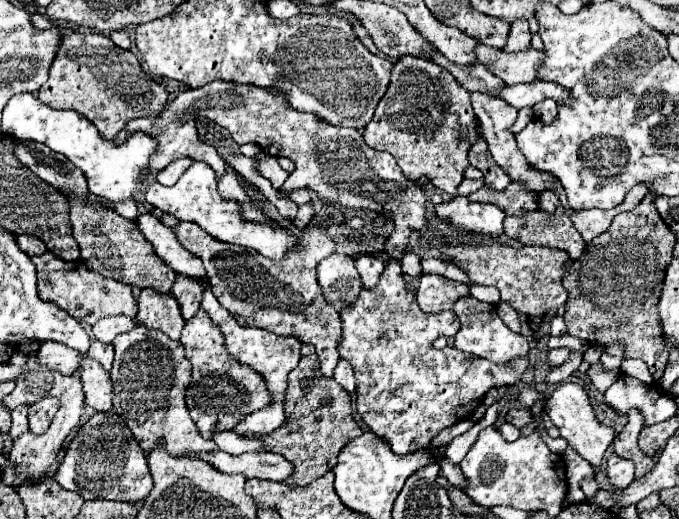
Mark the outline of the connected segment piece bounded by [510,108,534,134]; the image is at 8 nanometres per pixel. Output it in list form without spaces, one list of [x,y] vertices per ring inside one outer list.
[[[522,108],[522,110],[520,110],[520,116],[516,118],[516,122],[514,122],[514,125],[510,128],[511,132],[513,134],[520,132],[520,130],[522,130],[522,128],[524,128],[524,126],[533,119],[533,108]]]

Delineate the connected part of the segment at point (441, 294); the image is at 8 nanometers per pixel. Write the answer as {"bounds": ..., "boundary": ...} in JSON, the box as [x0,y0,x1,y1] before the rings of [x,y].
{"bounds":[418,274,468,312],"boundary":[[[424,274],[418,286],[418,304],[424,312],[442,312],[452,310],[452,304],[460,298],[468,296],[468,286],[460,282],[452,282],[437,274]]]}

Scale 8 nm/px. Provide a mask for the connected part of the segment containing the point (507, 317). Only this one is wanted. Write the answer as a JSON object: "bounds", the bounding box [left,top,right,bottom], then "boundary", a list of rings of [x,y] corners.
{"bounds":[498,302,520,332],"boundary":[[[506,302],[498,304],[498,314],[504,320],[504,324],[512,330],[512,332],[520,332],[520,314]]]}

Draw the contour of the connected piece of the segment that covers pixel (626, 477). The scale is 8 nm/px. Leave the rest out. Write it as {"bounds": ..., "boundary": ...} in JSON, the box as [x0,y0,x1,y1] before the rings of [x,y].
{"bounds":[606,456,634,490],"boundary":[[[612,456],[612,458],[608,458],[606,470],[608,470],[608,478],[610,478],[612,486],[618,490],[628,488],[634,480],[634,462],[632,460],[622,460],[618,456]]]}

